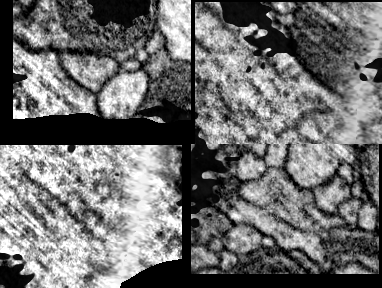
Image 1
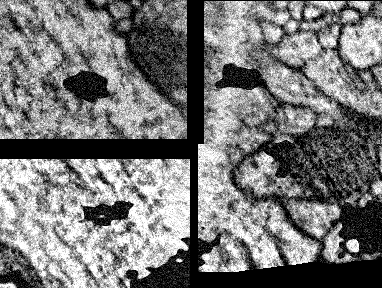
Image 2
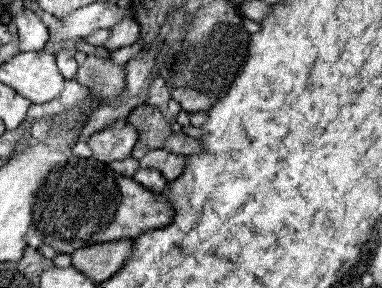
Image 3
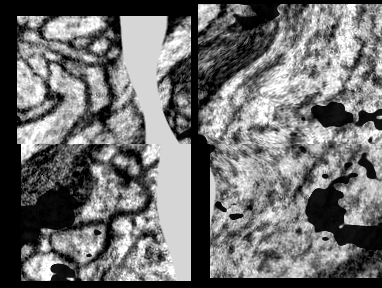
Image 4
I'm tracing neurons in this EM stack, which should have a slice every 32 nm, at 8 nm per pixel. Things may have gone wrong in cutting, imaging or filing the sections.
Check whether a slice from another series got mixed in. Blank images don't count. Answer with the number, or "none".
none

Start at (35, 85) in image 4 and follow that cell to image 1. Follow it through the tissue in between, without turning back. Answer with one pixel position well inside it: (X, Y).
(314, 161)

